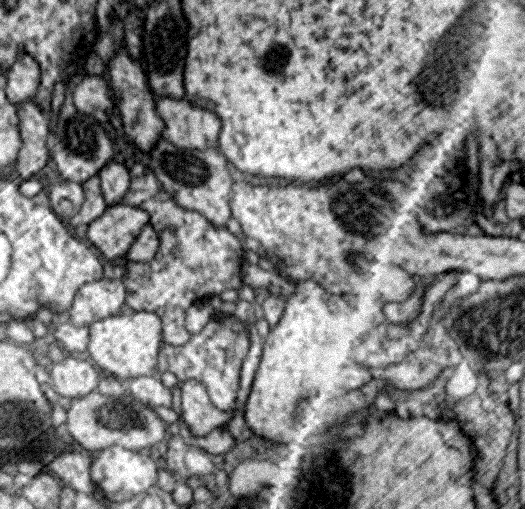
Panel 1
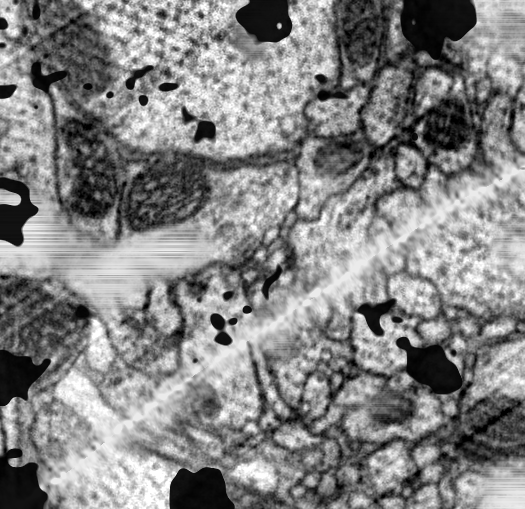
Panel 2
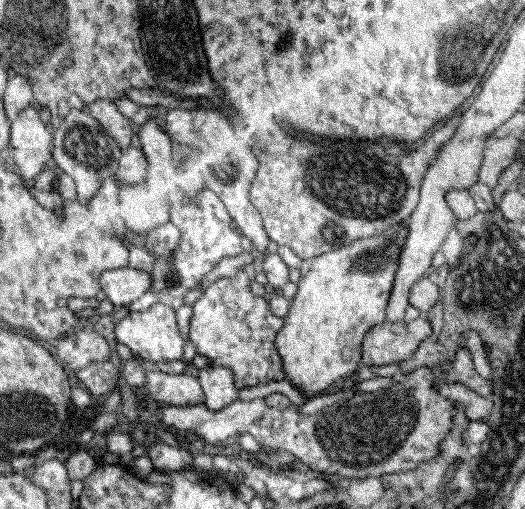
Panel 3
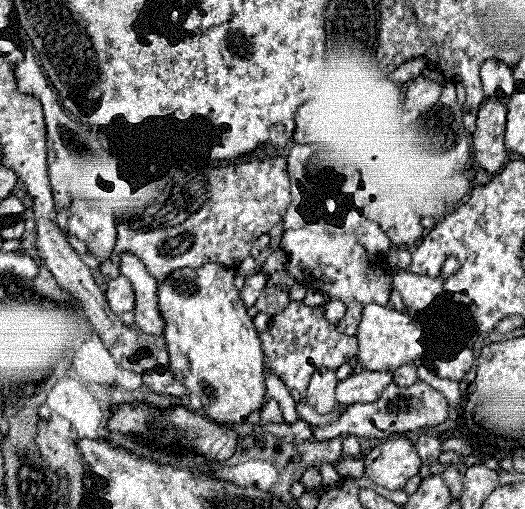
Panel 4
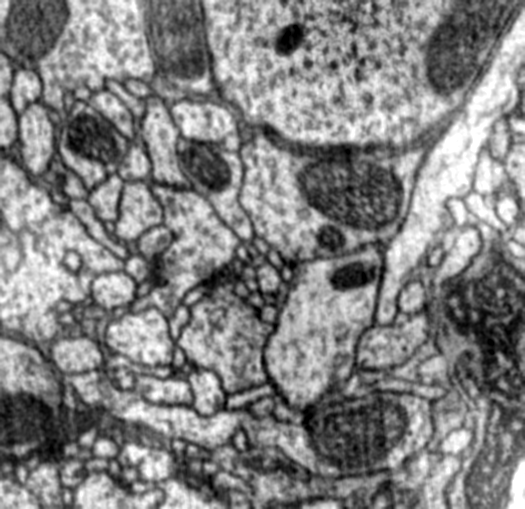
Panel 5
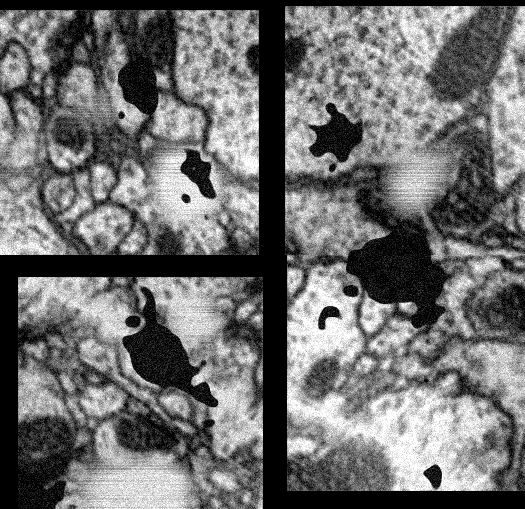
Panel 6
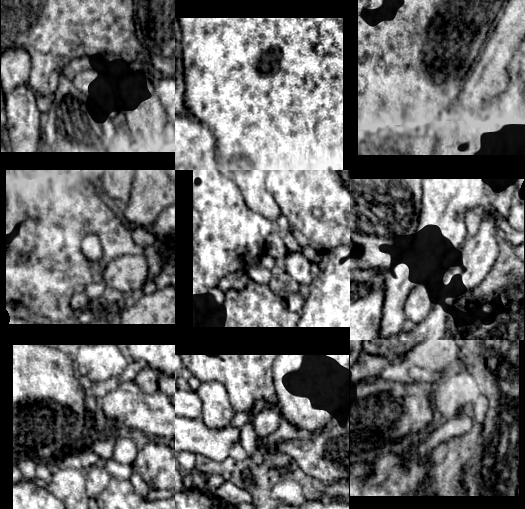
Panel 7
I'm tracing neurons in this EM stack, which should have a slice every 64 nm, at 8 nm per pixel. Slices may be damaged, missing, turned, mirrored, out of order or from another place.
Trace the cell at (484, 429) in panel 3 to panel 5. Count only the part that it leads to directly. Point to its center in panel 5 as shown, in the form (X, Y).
(456, 442)

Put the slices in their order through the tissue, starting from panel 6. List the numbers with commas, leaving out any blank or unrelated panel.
6, 1, 2, 4, 7, 5, 3

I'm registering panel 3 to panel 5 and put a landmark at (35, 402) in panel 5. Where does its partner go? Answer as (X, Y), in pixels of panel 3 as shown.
(43, 398)

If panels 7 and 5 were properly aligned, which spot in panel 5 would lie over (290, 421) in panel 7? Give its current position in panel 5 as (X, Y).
(279, 408)

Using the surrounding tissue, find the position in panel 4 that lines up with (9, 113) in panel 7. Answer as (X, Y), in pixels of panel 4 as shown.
(503, 129)

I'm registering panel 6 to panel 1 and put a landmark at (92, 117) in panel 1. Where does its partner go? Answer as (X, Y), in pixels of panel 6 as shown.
(83, 112)

